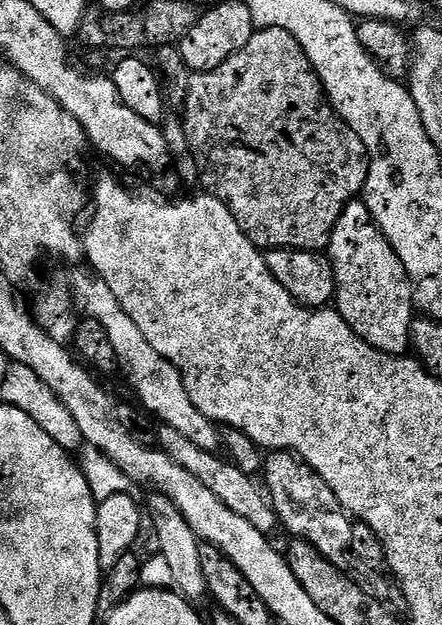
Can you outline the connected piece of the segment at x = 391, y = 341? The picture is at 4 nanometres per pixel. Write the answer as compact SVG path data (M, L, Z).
M358 199L351 202L343 211L343 215L339 217L339 223L335 223L329 240L327 256L333 265L333 274L337 284L335 308L341 318L349 324L354 335L381 353L389 353L392 357L406 356L413 343L414 287L409 281L409 275L399 259L399 255L395 255L391 243L387 243L383 231L373 222L371 211L365 205L364 200Z

